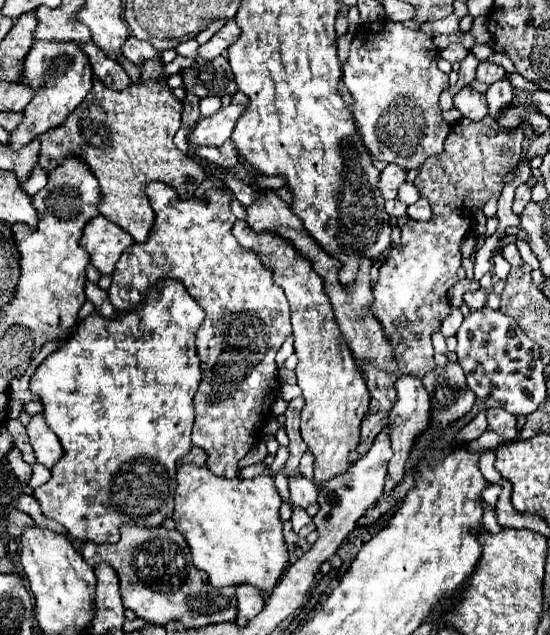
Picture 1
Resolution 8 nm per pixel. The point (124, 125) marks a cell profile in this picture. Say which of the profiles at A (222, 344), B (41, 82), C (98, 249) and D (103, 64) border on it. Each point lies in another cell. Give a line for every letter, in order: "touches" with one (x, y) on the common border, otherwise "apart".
A: touches (151, 205)
B: touches (73, 111)
C: touches (118, 225)
D: touches (108, 86)

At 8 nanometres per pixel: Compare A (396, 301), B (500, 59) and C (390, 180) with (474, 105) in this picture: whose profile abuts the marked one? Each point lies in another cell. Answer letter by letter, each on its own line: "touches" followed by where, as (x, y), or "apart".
A: touches (474, 120)
B: apart
C: apart

